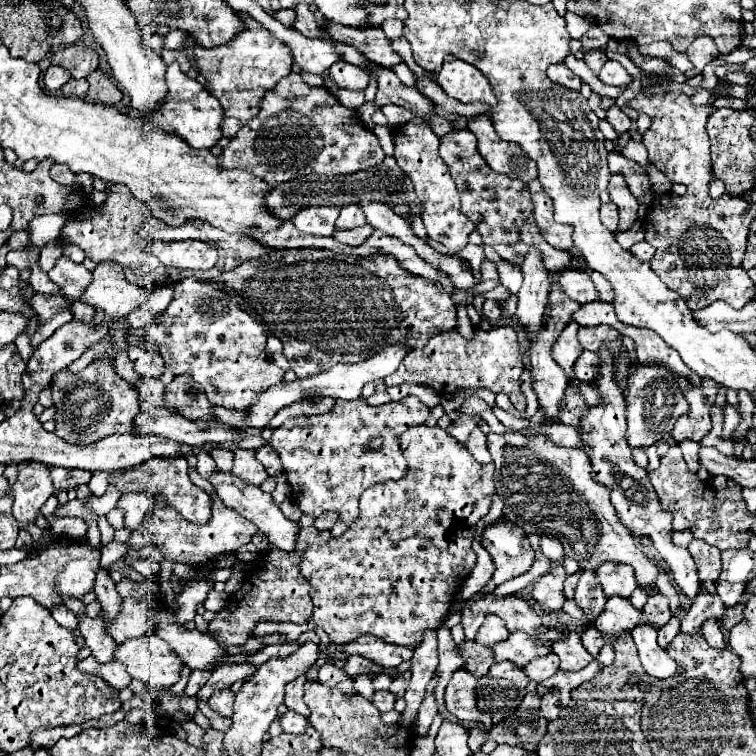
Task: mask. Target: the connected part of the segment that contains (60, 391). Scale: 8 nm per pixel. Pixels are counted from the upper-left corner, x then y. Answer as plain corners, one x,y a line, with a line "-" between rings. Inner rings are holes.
107,359
105,361
93,361
91,365
87,365
79,373
69,373
65,369
55,373
53,375
53,401
57,407
55,435
59,435
61,439
65,439
67,443
73,443
73,445
89,445
89,443
105,439
113,433
131,433
133,431
133,419
139,413
139,401
137,401
135,389
131,389
131,385
115,373
113,363

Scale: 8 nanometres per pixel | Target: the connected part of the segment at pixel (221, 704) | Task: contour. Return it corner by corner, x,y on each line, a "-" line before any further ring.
223,689
223,691
215,691
213,697
209,699
209,705
215,713
223,715
223,717
231,717
233,713
233,703
235,703
235,693
231,689

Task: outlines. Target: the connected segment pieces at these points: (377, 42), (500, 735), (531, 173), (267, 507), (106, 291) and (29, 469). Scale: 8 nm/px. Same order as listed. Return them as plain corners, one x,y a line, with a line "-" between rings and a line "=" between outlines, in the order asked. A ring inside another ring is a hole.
323,19
323,27
333,41
355,47
359,53
365,53
365,57
373,63
379,63
383,67
393,67
401,63
401,57
391,49
391,41
379,27
353,29
339,23
331,23
327,19
=
531,681
525,689
525,697
521,705
501,723
497,723
489,733
483,733
477,728
471,729
468,746
472,752
481,748
488,740
507,745
523,745
527,753
535,753
543,733
547,733
547,719
541,715
539,693
535,693
537,683
=
487,115
469,119
467,129
477,137
477,149
495,173
505,173
509,177
521,179
523,183
537,179
535,161
531,161
527,153
519,149
519,145
501,141
=
219,471
217,475
211,475
209,477
209,483
215,487
217,491
217,497
229,507
229,509
235,509
239,515
243,515
245,519
249,519
251,523
255,523
259,527
261,533
265,533
269,537
269,543
279,547
279,549
285,549
285,551
293,551
295,549
295,541
297,541
297,531
299,531
299,525
295,521
289,521
279,505
273,501
273,497
269,493
263,493
261,489
255,489
253,485
243,485
243,481
239,481
237,477
231,477
231,473
223,473
=
99,263
93,271
93,283
81,295
81,301
103,309
115,321
125,319
133,309
143,307
151,297
153,287
139,287
125,279
123,265
=
37,461
19,463
19,477
13,485
13,515
19,523
19,529
27,529
31,523
37,521
37,515
41,513
41,505
47,501
49,495
55,493
49,467

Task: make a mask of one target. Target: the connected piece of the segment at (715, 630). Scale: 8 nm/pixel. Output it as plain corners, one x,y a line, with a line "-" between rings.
709,617
709,619
703,623
701,633
705,635
705,639
707,639
707,643
709,643
711,647
715,647
715,649
723,649
723,647
725,647
725,643
723,643
723,633
721,633
719,621
717,621
715,617

